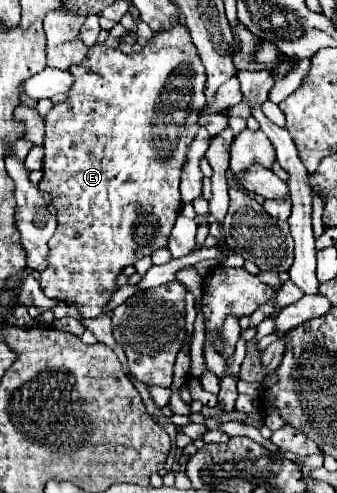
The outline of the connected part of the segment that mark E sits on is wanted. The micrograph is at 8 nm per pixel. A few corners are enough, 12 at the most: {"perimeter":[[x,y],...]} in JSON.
{"perimeter":[[185,24],[91,46],[45,118],[47,298],[167,246],[205,102]]}

